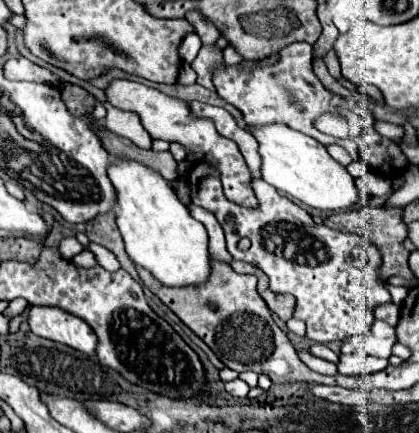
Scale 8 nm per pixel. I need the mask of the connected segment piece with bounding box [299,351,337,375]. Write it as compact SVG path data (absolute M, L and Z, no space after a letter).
M301 351L299 357L301 357L301 361L303 361L309 369L313 369L313 371L317 371L317 373L337 375L337 365L335 365L335 363L329 363L329 361L323 361L323 359L319 359L319 357L313 357L309 351Z

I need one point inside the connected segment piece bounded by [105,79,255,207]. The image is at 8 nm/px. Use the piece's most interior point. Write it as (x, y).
(164, 117)

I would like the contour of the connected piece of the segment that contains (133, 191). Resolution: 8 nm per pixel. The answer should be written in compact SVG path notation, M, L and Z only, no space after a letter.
M117 161L107 173L117 191L117 225L129 257L167 287L189 287L207 281L211 275L207 231L189 215L169 181L135 161Z

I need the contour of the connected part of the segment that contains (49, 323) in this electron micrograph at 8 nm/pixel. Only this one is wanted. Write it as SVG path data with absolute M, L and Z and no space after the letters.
M31 307L29 327L35 335L69 345L85 355L95 355L97 335L79 317L57 307Z

